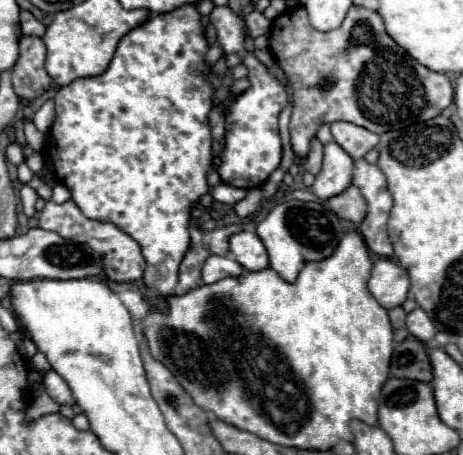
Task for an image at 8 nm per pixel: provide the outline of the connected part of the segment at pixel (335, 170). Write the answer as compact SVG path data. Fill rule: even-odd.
M327 143L321 173L315 177L315 183L311 189L319 199L327 201L343 193L345 189L349 189L353 183L351 177L353 177L351 155L345 153L337 143Z

